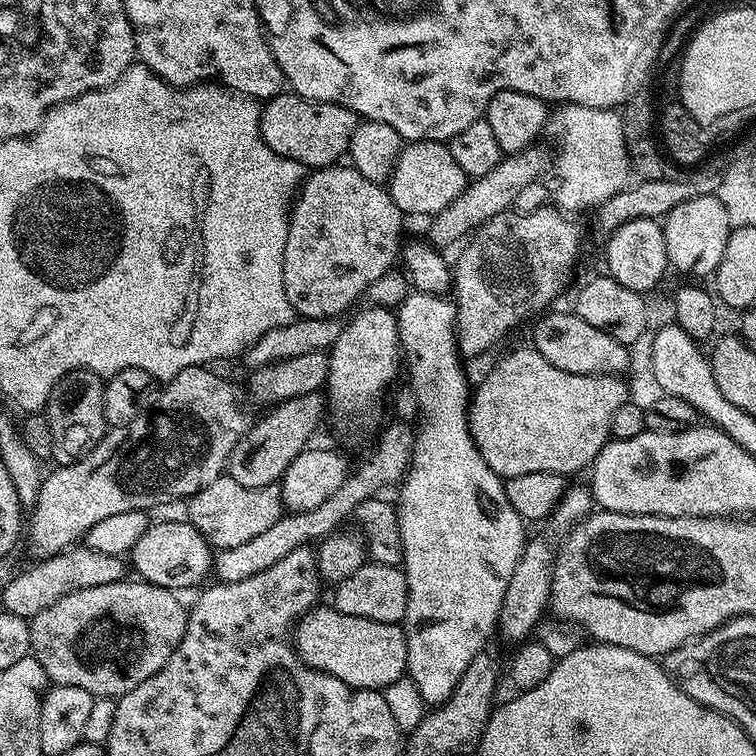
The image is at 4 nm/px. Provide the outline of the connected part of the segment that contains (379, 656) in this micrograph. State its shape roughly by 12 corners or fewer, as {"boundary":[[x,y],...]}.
{"boundary":[[314,607],[296,621],[309,668],[351,688],[405,679],[400,624]]}

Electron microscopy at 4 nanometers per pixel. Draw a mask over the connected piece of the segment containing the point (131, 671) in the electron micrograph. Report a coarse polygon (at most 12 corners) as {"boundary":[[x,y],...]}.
{"boundary":[[79,588],[31,617],[53,685],[124,696],[186,634],[173,589]]}

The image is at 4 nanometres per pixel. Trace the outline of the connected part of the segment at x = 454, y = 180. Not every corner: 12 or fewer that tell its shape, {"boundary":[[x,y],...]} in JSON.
{"boundary":[[405,143],[386,187],[405,217],[431,218],[470,177],[447,143]]}

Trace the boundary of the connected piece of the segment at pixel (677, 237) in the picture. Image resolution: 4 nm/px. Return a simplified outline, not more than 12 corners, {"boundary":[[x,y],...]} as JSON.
{"boundary":[[719,198],[663,217],[666,254],[685,277],[711,277],[733,228]]}

